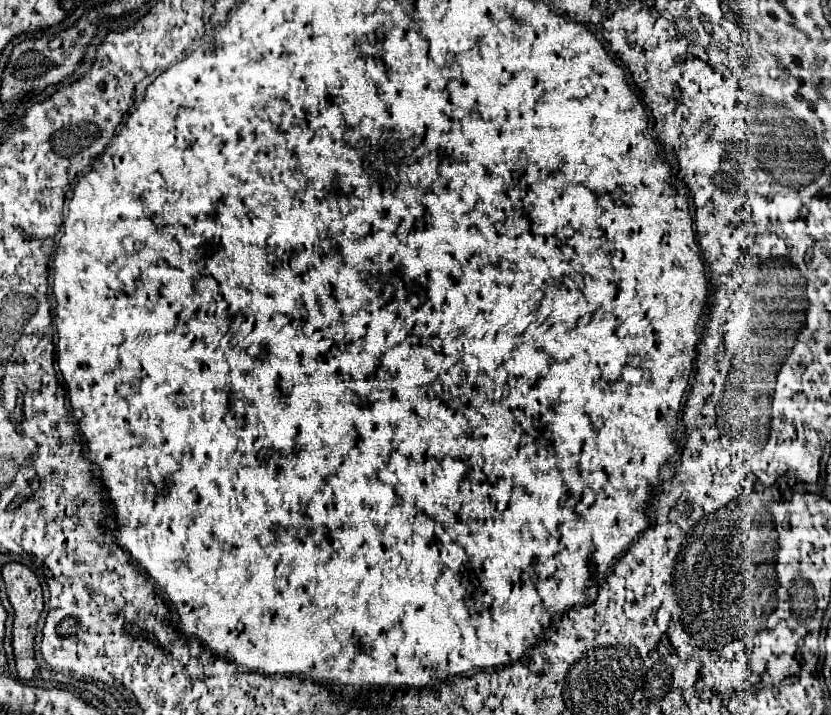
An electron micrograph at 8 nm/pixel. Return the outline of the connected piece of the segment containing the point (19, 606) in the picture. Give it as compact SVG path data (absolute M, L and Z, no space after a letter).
M8 563L2 567L2 577L6 581L6 593L8 599L14 607L14 639L12 647L16 653L16 669L22 679L34 679L34 673L38 669L36 659L34 659L34 637L36 637L36 625L40 619L40 613L44 609L44 599L42 599L42 587L38 577L22 563Z

